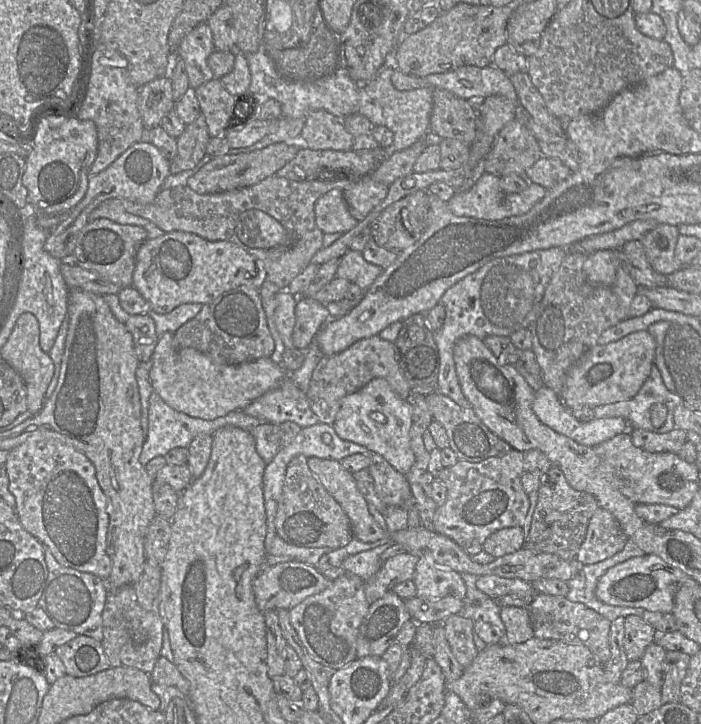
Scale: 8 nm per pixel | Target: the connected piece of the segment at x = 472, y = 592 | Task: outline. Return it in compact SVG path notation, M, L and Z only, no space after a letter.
M462 573L461 577L465 582L467 592L464 607L456 615L469 618L474 622L482 620L496 626L500 630L501 642L503 642L506 628L500 616L501 606L496 600L477 588L477 575Z

